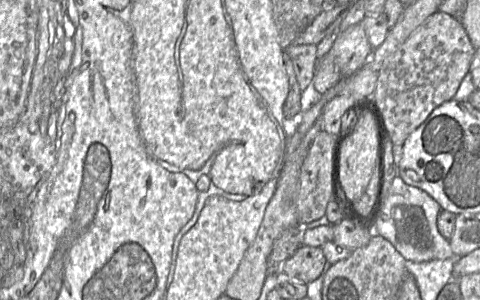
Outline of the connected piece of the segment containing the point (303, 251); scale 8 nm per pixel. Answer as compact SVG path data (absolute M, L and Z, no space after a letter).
M302 245L285 260L281 270L308 284L321 275L326 262L322 247Z

